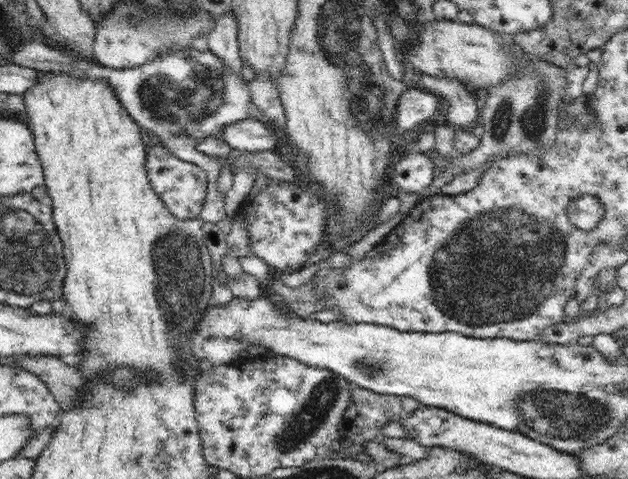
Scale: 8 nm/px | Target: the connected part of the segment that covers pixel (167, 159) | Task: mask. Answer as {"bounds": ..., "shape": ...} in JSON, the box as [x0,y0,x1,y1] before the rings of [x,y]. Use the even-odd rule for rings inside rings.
{"bounds":[146,142,208,221],"shape":[[[158,142],[146,149],[146,173],[149,185],[157,197],[163,201],[169,214],[180,221],[198,219],[205,194],[208,191],[208,176],[201,167],[174,158]]]}

